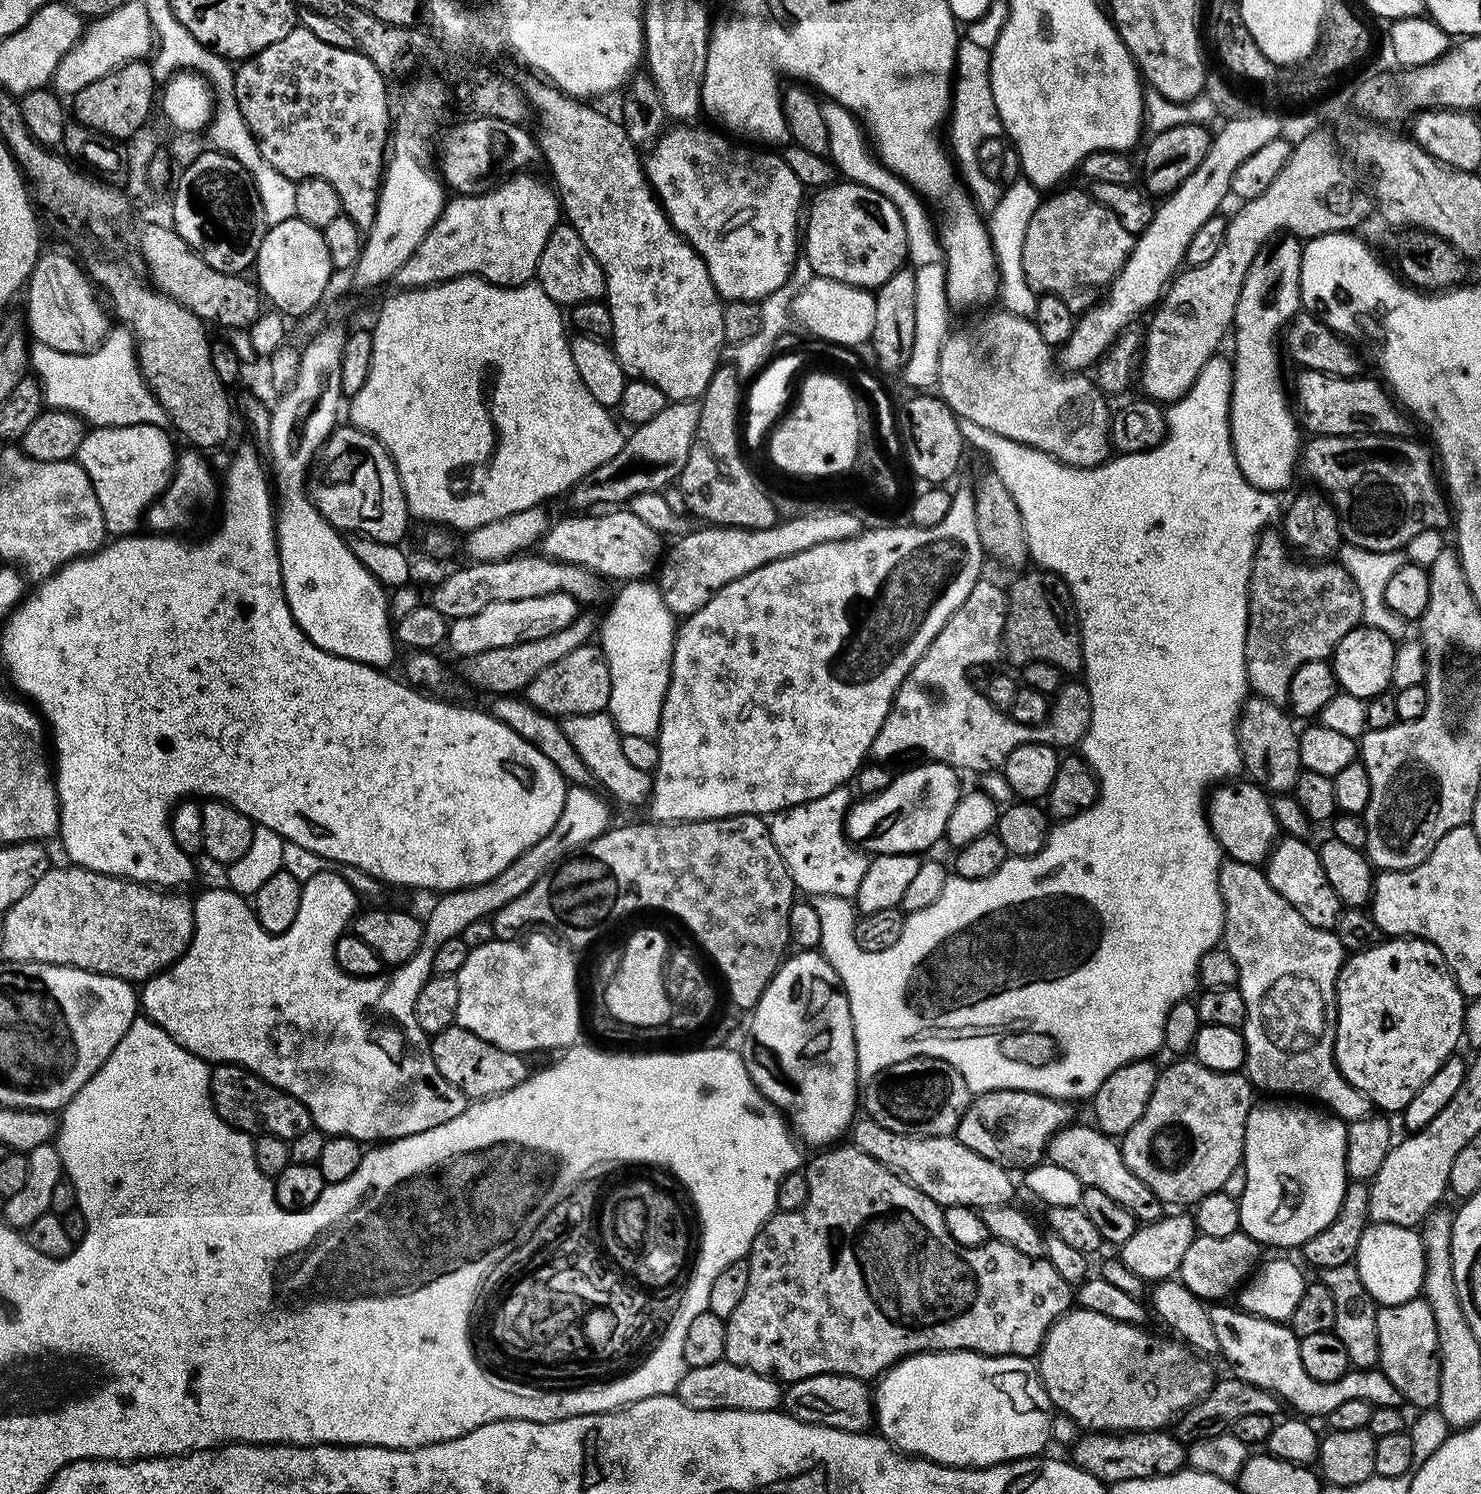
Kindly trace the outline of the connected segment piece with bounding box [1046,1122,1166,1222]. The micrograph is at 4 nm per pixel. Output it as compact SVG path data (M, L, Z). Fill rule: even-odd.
M1073 1122L1054 1133L1048 1143L1047 1163L1070 1170L1084 1188L1102 1190L1102 1194L1114 1198L1118 1206L1126 1206L1126 1210L1130 1210L1137 1221L1151 1222L1165 1215L1165 1205L1154 1194L1154 1190L1150 1190L1150 1186L1146 1186L1146 1182L1142 1182L1142 1178L1138 1178L1130 1166L1126 1166L1120 1153L1120 1144L1099 1128L1088 1124Z

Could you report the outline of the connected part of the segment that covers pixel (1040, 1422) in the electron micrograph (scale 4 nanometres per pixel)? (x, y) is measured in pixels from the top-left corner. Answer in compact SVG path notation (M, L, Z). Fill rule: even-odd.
M919 1352L893 1364L879 1377L876 1386L874 1420L878 1425L879 1435L889 1440L897 1452L918 1456L922 1460L932 1460L936 1464L947 1464L950 1468L989 1468L995 1464L1004 1464L1008 1460L1025 1460L1028 1456L1039 1456L1045 1451L1043 1448L1047 1446L1048 1435L1052 1432L1054 1409L1044 1389L1044 1383L1040 1381L1037 1365L1027 1356L983 1356L977 1352Z

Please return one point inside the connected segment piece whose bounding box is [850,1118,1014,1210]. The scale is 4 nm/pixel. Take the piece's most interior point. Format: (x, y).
(950, 1174)

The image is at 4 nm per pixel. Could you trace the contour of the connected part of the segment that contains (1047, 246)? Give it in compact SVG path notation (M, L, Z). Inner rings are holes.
M1084 189L1082 190L1064 190L1053 193L1052 197L1048 199L1041 199L1038 210L1034 210L1034 218L1030 218L1030 226L1026 226L1026 242L1022 242L1022 270L1026 274L1026 282L1033 293L1036 294L1054 294L1065 302L1066 306L1073 314L1082 314L1095 304L1096 297L1100 291L1103 291L1113 278L1120 272L1122 266L1125 264L1126 258L1132 253L1135 244L1135 235L1132 235L1121 224L1117 215L1109 210L1109 208L1101 205L1098 201Z

